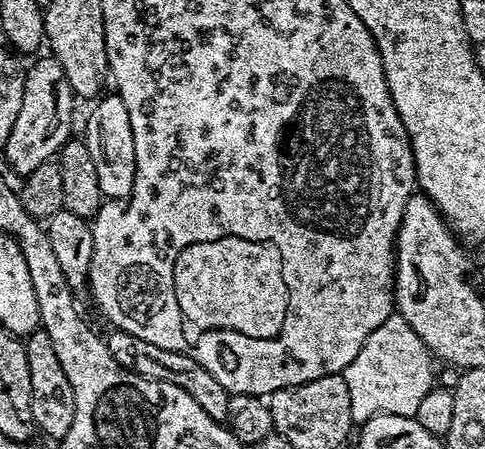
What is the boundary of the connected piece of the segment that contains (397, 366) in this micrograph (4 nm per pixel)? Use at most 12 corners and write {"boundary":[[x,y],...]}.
{"boundary":[[391,314],[343,373],[354,424],[416,416],[434,356]]}

